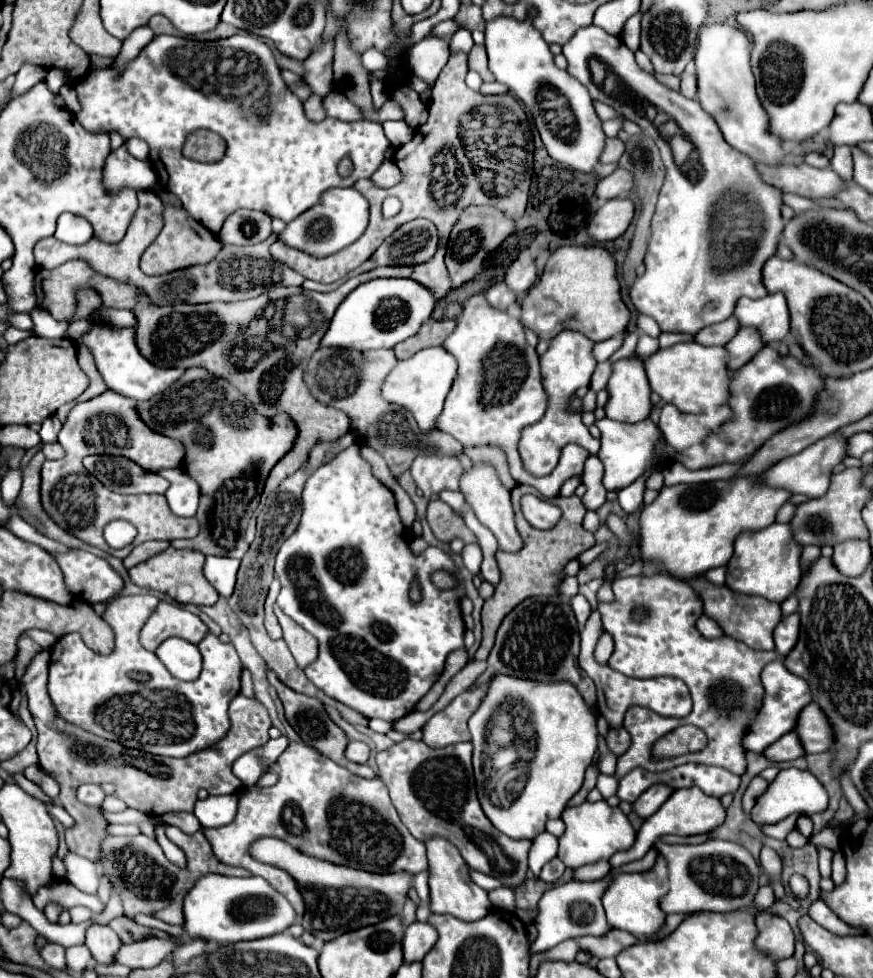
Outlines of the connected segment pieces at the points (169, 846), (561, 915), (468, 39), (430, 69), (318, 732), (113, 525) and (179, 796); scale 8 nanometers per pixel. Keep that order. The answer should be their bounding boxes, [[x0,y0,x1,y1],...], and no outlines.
[[156,826,186,868],[530,880,610,955],[450,28,472,54],[406,36,448,102],[268,674,376,778],[104,520,136,548],[24,650,272,814]]

